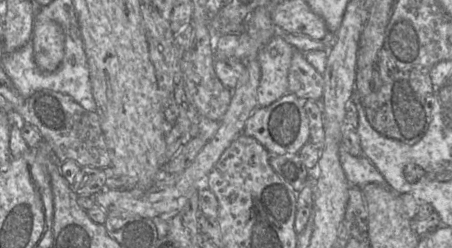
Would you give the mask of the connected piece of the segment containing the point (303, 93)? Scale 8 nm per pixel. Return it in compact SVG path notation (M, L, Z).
M295 50L288 71L289 92L300 99L322 100L324 80L305 59L304 53Z

